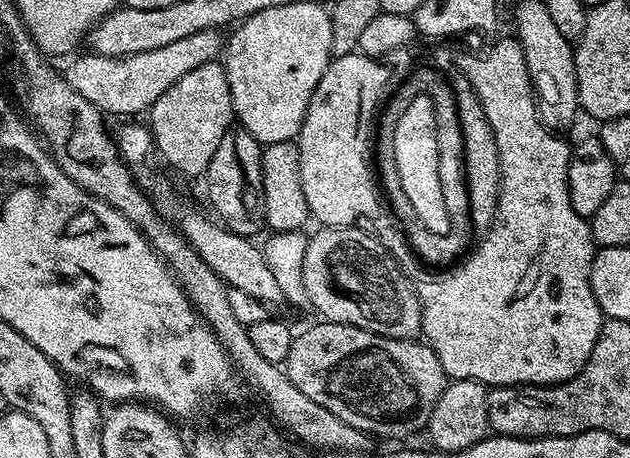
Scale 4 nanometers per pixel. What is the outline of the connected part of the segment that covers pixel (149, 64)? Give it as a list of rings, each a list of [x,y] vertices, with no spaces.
[[[210,28],[201,34],[189,34],[189,38],[181,38],[169,46],[161,46],[161,50],[149,50],[145,54],[133,54],[132,56],[87,56],[76,55],[65,75],[69,86],[81,94],[93,106],[97,106],[100,112],[111,116],[123,116],[119,118],[135,118],[138,112],[146,113],[177,82],[189,74],[189,70],[197,70],[197,66],[205,66],[220,55],[225,40],[216,29]]]

